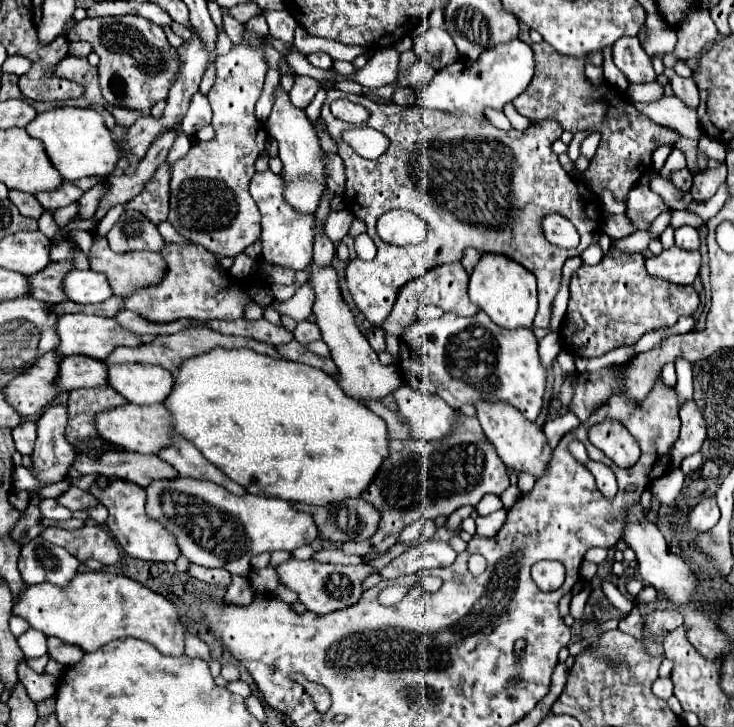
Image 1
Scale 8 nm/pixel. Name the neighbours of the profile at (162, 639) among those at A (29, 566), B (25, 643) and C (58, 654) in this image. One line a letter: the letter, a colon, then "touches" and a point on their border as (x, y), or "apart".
A: touches (54, 584)
B: touches (40, 631)
C: touches (66, 642)

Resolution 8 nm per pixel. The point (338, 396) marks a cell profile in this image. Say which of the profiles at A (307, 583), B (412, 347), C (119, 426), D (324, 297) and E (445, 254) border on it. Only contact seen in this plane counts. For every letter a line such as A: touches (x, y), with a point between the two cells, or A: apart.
A: apart
B: apart
C: touches (170, 417)
D: touches (346, 392)
E: apart

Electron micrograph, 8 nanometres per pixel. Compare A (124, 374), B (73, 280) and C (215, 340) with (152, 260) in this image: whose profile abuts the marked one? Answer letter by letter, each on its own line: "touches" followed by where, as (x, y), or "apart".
A: apart
B: touches (106, 277)
C: apart

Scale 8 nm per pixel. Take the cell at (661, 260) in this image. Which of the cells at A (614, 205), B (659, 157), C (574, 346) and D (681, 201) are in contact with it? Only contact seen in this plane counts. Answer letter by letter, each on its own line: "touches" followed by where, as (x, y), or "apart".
A: apart
B: apart
C: touches (660, 278)
D: apart

